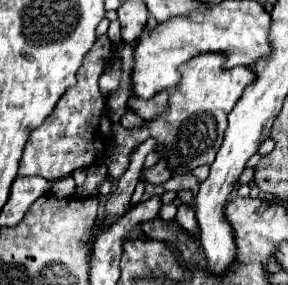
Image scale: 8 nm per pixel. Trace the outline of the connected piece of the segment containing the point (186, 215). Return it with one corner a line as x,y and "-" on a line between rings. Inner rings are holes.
181,204
178,207
176,220
188,230
188,232
196,232
196,218
194,218
194,208
186,204

